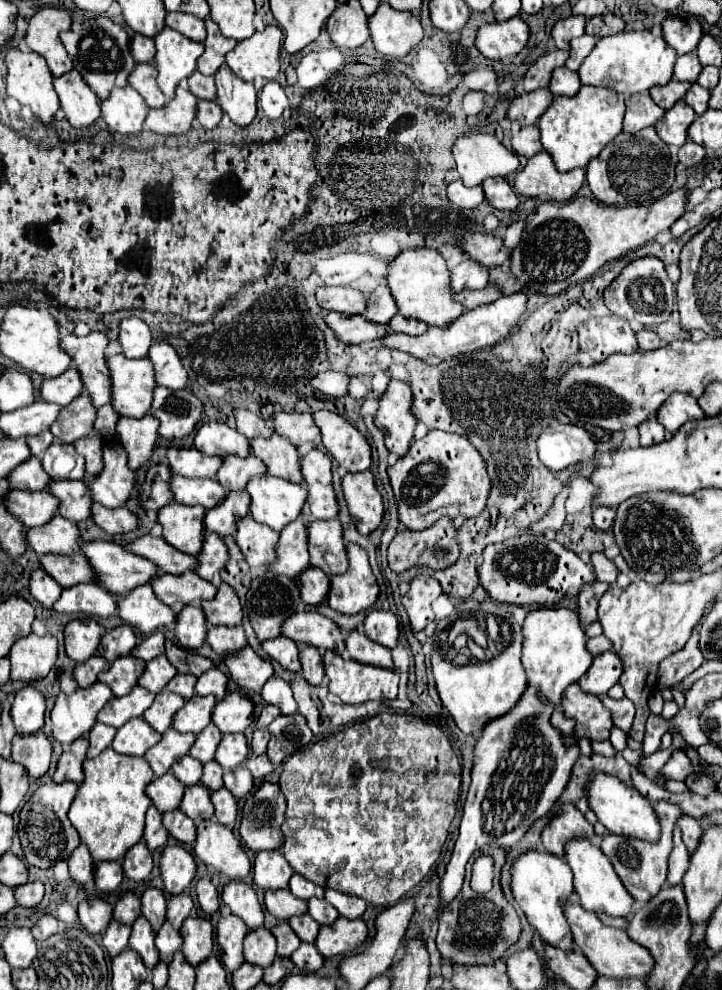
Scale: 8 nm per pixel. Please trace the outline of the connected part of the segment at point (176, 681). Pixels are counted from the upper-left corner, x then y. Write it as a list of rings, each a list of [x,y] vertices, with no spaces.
[[[176,674],[170,682],[168,682],[168,690],[174,694],[180,694],[182,698],[192,698],[194,696],[194,684],[196,684],[196,676],[194,674]]]

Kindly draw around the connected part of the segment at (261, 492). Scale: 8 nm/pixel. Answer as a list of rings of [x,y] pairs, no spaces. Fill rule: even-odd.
[[[268,474],[252,478],[246,492],[252,498],[250,516],[276,532],[282,532],[294,518],[298,518],[308,498],[300,484]]]

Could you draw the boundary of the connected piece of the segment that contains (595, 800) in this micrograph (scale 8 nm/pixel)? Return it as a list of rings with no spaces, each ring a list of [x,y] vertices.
[[[592,772],[590,784],[588,784],[588,802],[590,802],[590,808],[596,812],[598,820],[612,834],[640,838],[648,842],[660,840],[660,822],[658,822],[658,814],[652,808],[652,804],[638,790],[622,784],[618,778],[602,774],[602,772]]]

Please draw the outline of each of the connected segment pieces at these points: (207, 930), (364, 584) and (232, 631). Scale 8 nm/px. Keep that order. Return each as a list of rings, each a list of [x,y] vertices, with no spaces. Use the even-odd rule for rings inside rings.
[[[190,916],[180,928],[184,938],[182,952],[192,966],[198,966],[212,954],[212,924],[202,916]]]
[[[348,544],[346,546],[346,552],[348,552],[348,560],[350,560],[350,568],[346,574],[340,574],[340,576],[334,576],[330,578],[332,582],[332,588],[330,588],[330,598],[328,598],[328,606],[340,614],[346,614],[346,616],[354,616],[362,610],[368,610],[376,604],[378,600],[378,594],[380,594],[380,588],[378,588],[378,582],[372,574],[372,568],[368,564],[368,554],[358,546],[358,544]]]
[[[210,626],[206,642],[212,646],[212,650],[220,656],[224,654],[236,654],[244,646],[248,646],[246,634],[242,626],[226,628],[226,626]]]

